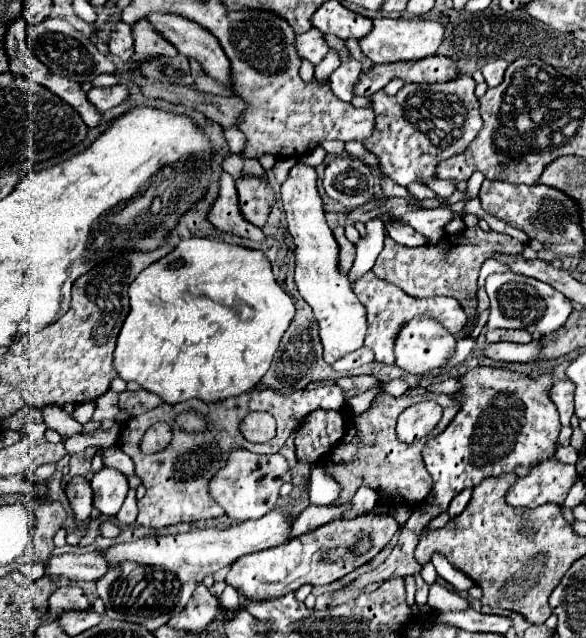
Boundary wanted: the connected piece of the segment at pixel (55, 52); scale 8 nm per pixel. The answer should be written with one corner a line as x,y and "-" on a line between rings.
46,18
42,24
36,24
36,26
30,26
28,30
28,46
32,50
32,54
48,66
48,70
52,74
58,74
58,76
64,76
64,78
70,78
74,82
90,82
94,76
102,74
102,72
114,72
116,70
116,64
102,56
94,42
90,38
86,38
84,34
80,34
72,24
68,24
66,20
60,20
60,18

